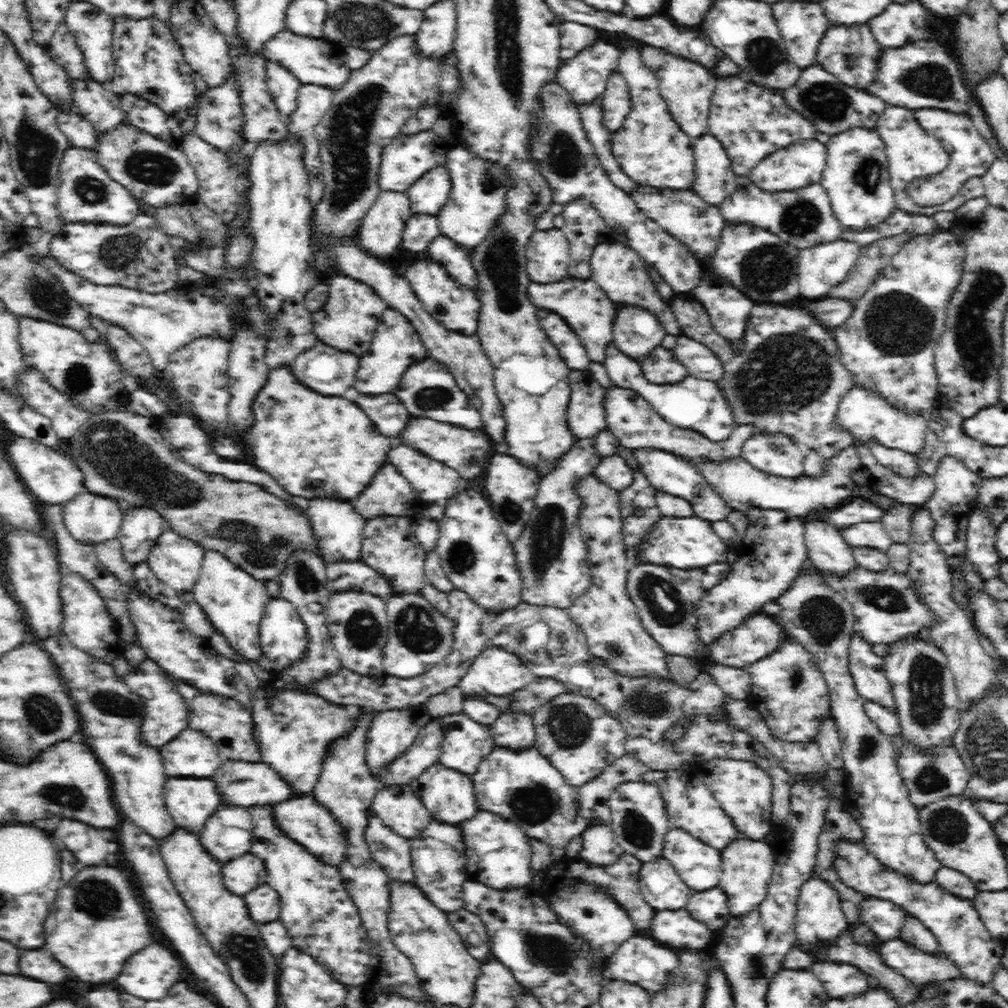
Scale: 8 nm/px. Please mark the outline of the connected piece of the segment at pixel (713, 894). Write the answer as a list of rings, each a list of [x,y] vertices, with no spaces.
[[[719,886],[696,892],[688,900],[688,910],[692,912],[692,916],[696,916],[698,920],[704,920],[704,924],[710,929],[721,930],[727,925],[732,917],[728,906],[728,895]]]

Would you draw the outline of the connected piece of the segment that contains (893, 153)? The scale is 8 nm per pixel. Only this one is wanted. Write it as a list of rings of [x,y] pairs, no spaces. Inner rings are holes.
[[[890,105],[882,113],[882,116],[877,120],[875,126],[876,131],[884,144],[886,145],[886,156],[889,166],[889,179],[893,188],[893,199],[896,209],[900,209],[912,215],[924,215],[932,217],[940,210],[955,212],[965,202],[971,198],[979,197],[985,194],[985,188],[981,177],[975,177],[971,183],[963,186],[960,192],[951,198],[944,205],[923,207],[912,199],[908,194],[908,184],[917,182],[918,179],[931,178],[940,174],[949,163],[949,152],[941,145],[940,141],[933,136],[930,136],[921,126],[920,123],[912,116],[910,110],[900,108],[900,106]]]

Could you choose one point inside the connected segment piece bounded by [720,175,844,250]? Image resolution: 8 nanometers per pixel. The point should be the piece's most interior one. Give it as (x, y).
(803, 217)

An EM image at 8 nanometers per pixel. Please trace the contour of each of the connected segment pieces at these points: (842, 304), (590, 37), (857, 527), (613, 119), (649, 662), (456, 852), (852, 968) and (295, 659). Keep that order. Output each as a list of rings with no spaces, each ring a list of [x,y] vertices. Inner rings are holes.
[[[828,298],[822,302],[810,302],[800,306],[806,308],[829,329],[839,327],[846,323],[854,313],[855,300],[845,300],[844,298]]]
[[[562,21],[560,23],[560,49],[561,64],[572,60],[600,42],[600,29],[592,25],[577,23],[576,21]]]
[[[880,521],[852,524],[841,532],[844,540],[852,546],[872,547],[886,552],[894,543]]]
[[[616,70],[607,80],[604,94],[600,96],[604,107],[603,121],[610,132],[614,132],[624,122],[631,109],[631,96],[624,75]]]
[[[586,476],[578,484],[578,494],[584,502],[584,510],[580,516],[580,528],[584,542],[590,548],[590,565],[592,566],[592,584],[587,588],[586,594],[580,596],[570,608],[565,609],[572,622],[579,626],[586,636],[586,647],[592,656],[601,658],[607,668],[613,670],[620,676],[631,678],[655,678],[659,682],[674,681],[670,676],[668,666],[668,653],[664,647],[648,633],[647,628],[642,624],[638,614],[638,607],[630,600],[628,594],[628,570],[629,564],[624,554],[624,540],[622,540],[622,516],[619,502],[619,491],[610,488],[604,481],[596,476]]]
[[[432,820],[420,836],[411,838],[411,856],[414,873],[416,873],[416,886],[444,912],[464,906],[463,884],[469,878],[466,874],[468,870],[466,844],[462,838],[464,838],[462,828],[456,828],[452,824],[444,824],[438,820]]]
[[[817,961],[810,970],[818,977],[831,998],[857,995],[864,992],[869,985],[869,975],[856,965]]]
[[[271,598],[268,602],[259,624],[257,640],[261,652],[257,663],[273,674],[279,674],[292,664],[302,662],[302,658],[308,654],[308,627],[300,618],[296,607],[286,599]]]

